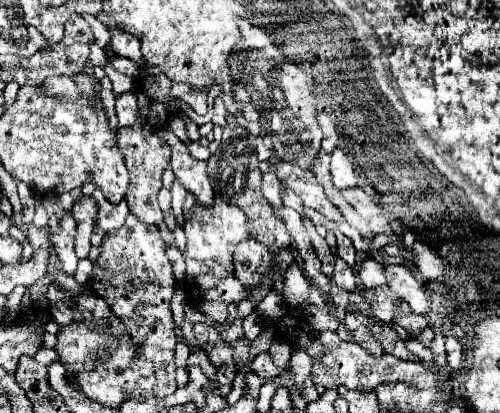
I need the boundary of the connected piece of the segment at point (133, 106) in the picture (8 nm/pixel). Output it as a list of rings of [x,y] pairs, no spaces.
[[[127,91],[127,93],[117,97],[117,117],[119,117],[119,125],[121,127],[135,125],[135,119],[137,119],[137,97],[131,91]]]

